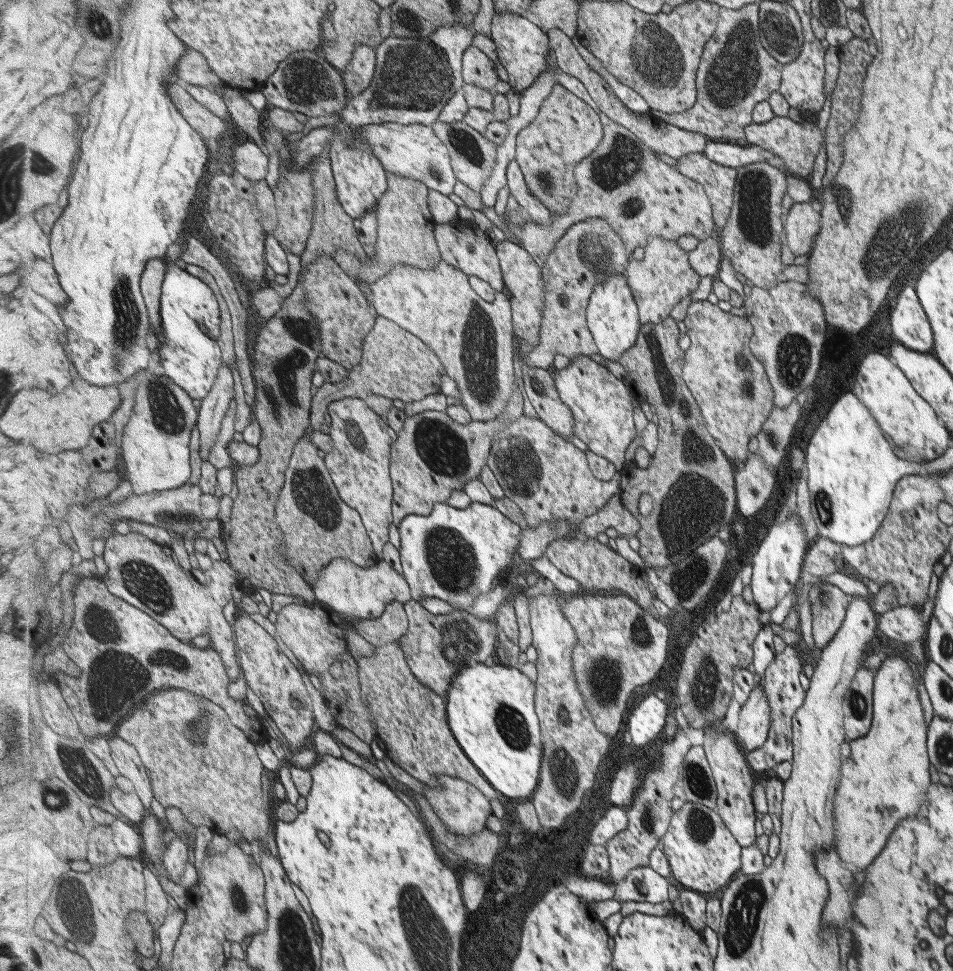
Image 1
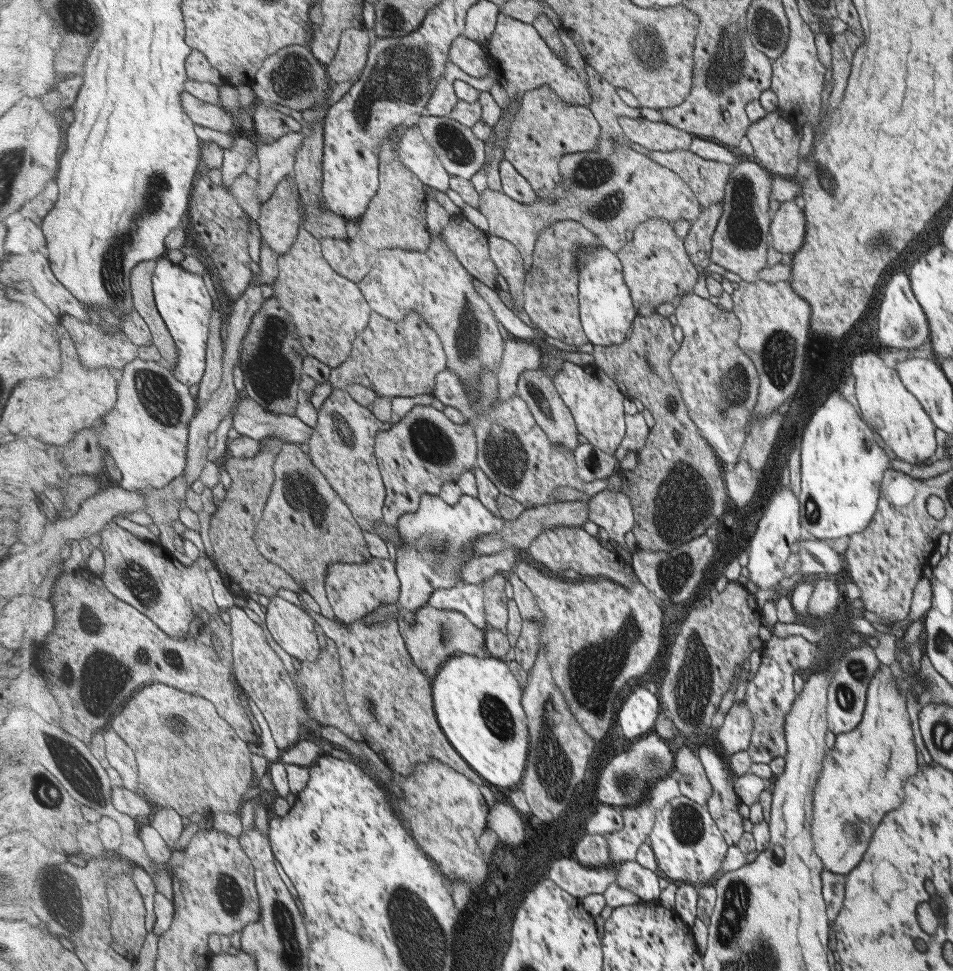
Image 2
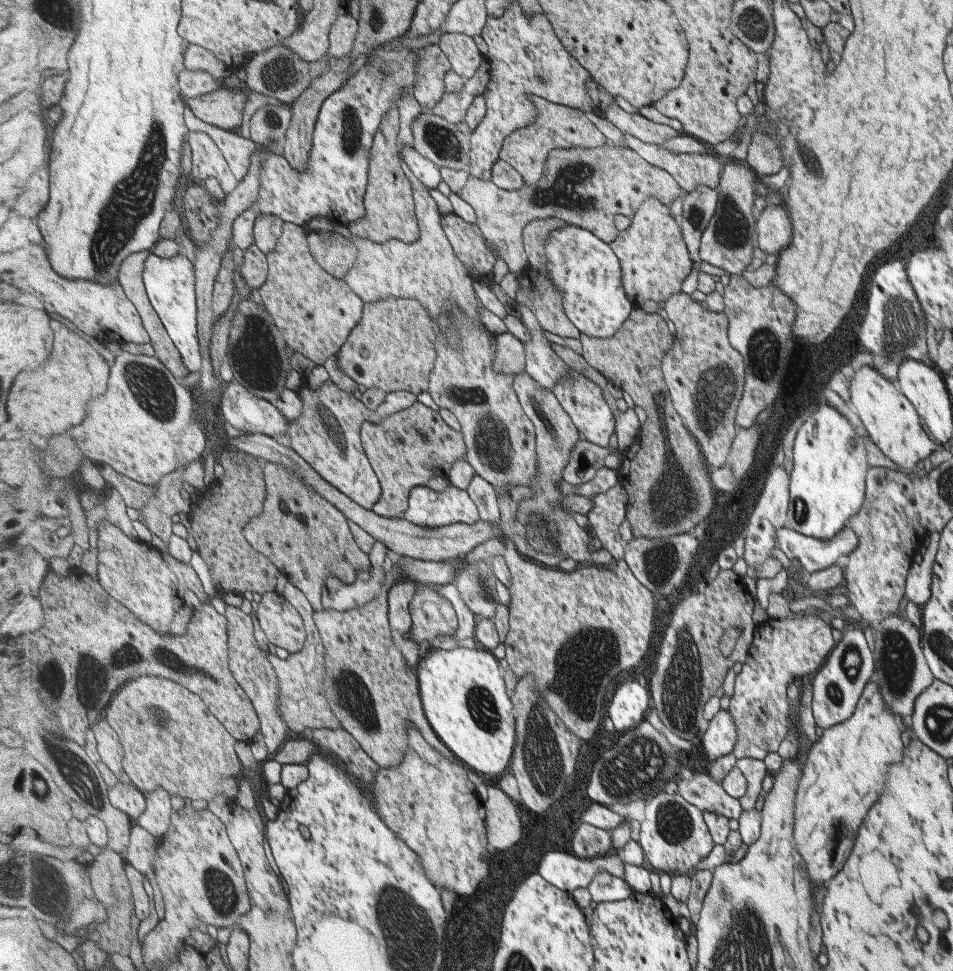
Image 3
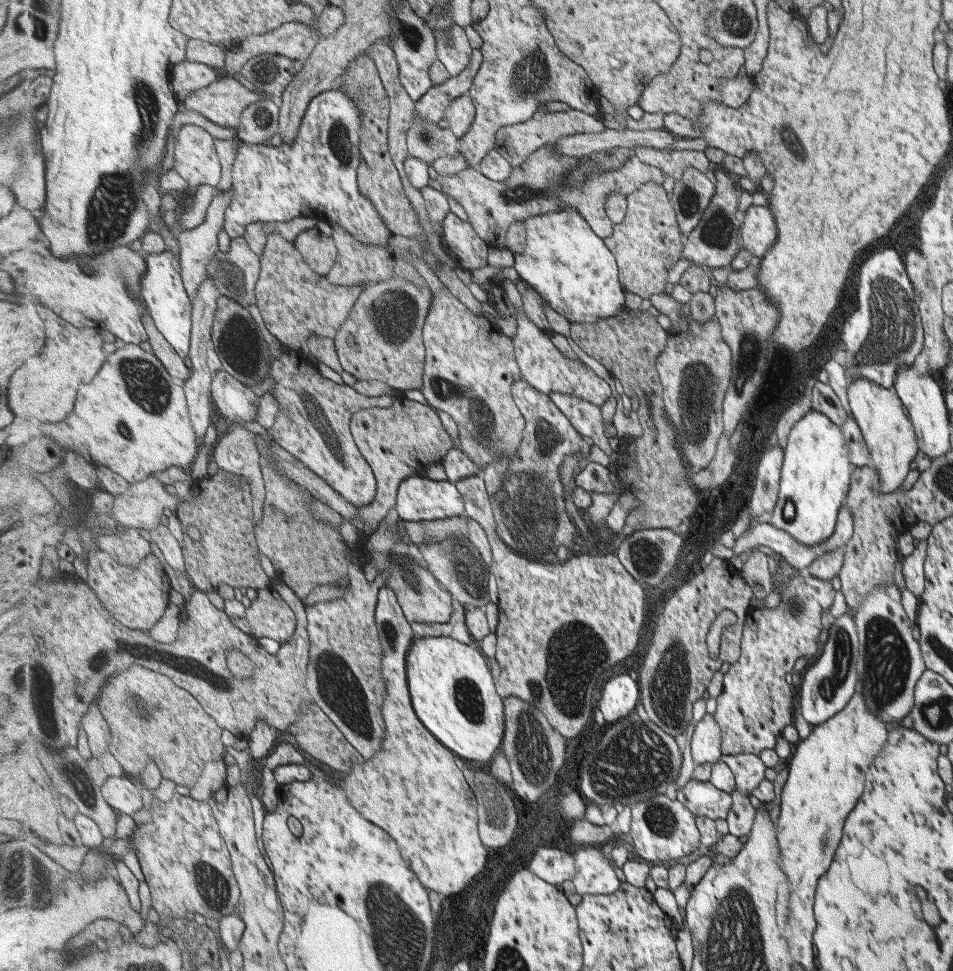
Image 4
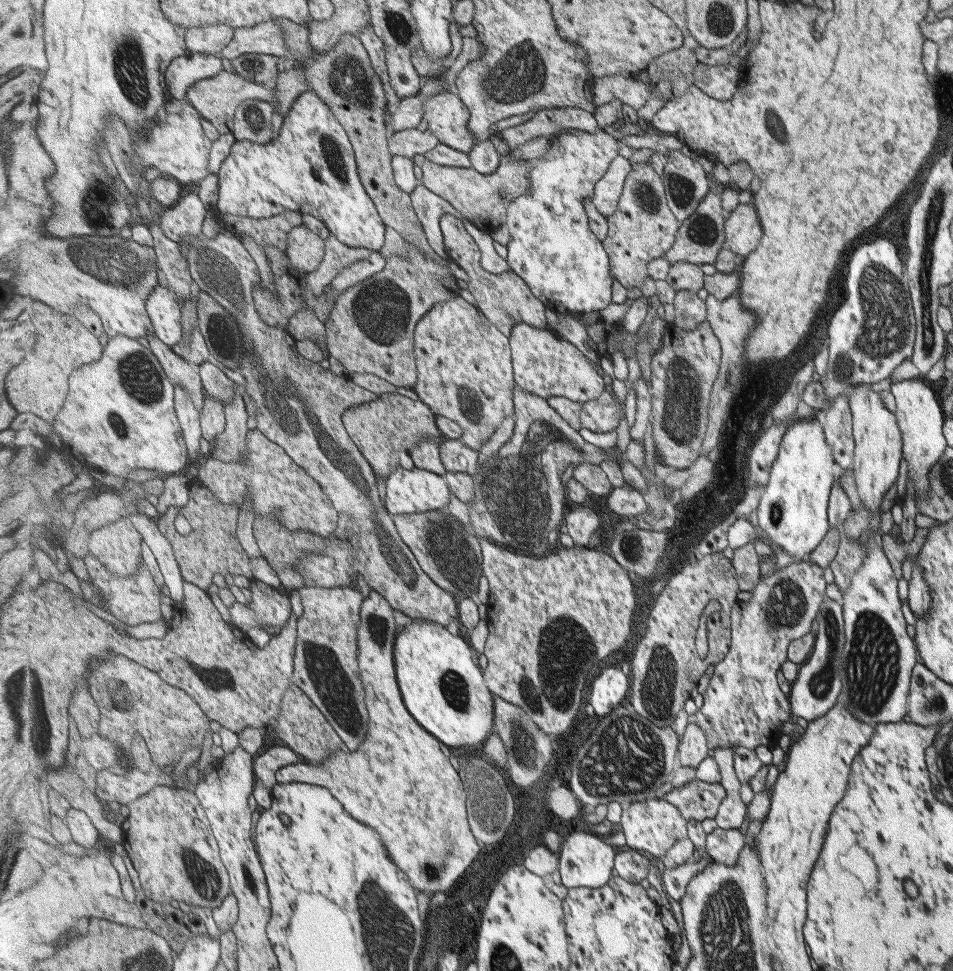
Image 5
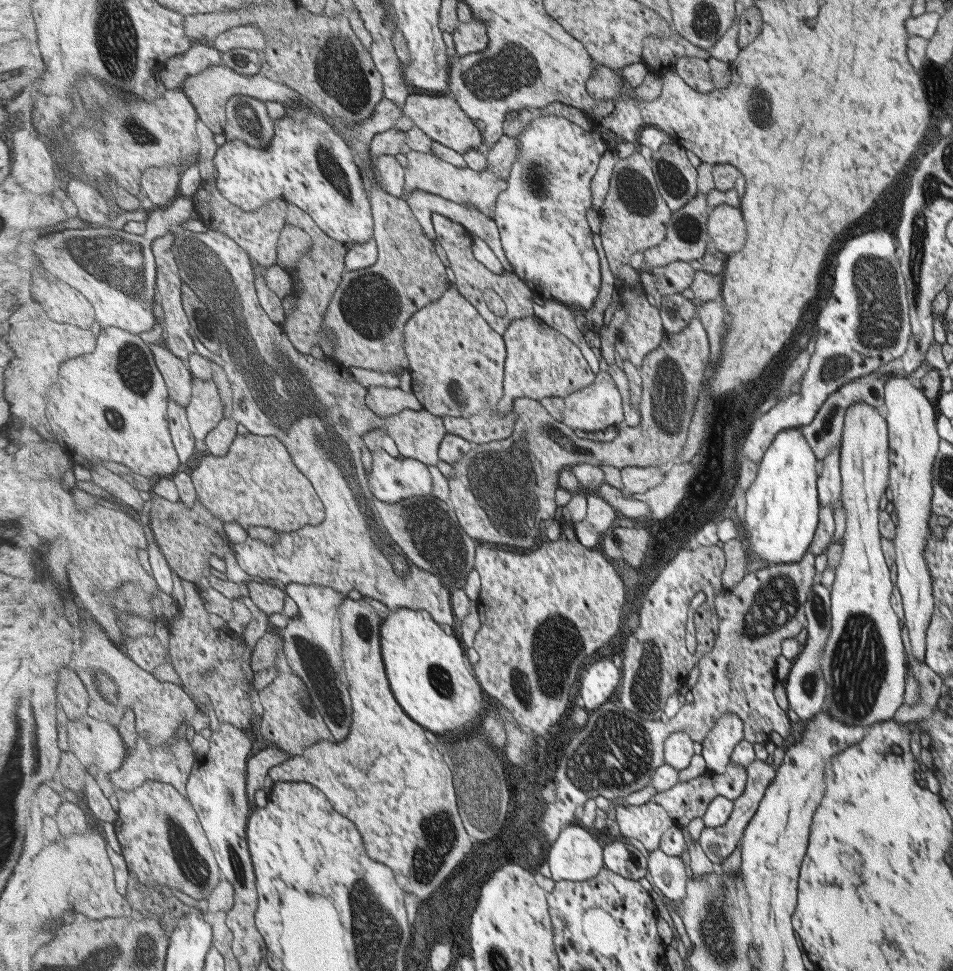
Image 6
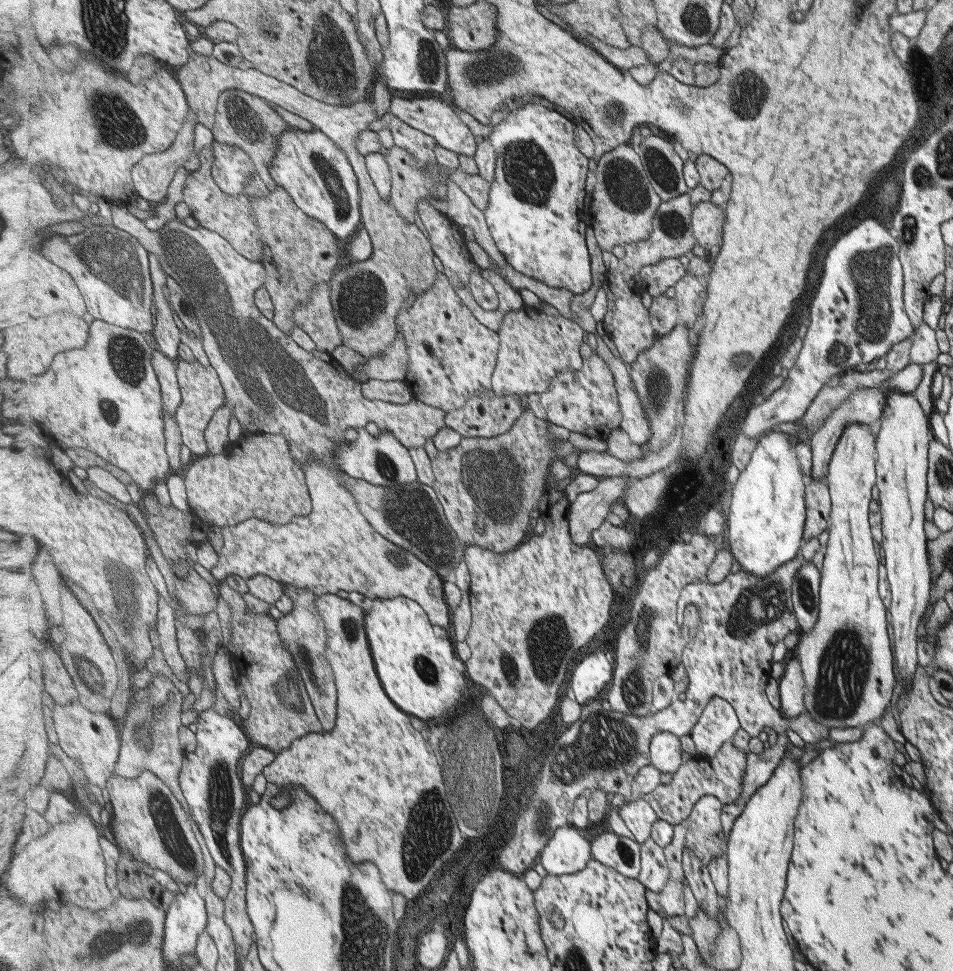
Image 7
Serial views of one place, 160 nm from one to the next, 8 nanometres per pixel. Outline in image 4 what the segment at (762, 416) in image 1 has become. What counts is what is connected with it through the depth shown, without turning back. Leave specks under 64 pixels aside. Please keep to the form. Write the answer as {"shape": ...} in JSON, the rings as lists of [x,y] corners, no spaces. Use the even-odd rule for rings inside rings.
{"shape":[[[669,293],[653,294],[648,298],[657,312],[665,314],[673,326],[669,330],[669,346],[659,355],[655,368],[661,384],[661,397],[665,402],[665,412],[669,422],[678,429],[678,439],[683,453],[687,458],[689,473],[697,473],[707,467],[715,454],[717,438],[721,436],[723,424],[721,422],[721,401],[729,384],[732,384],[731,351],[721,336],[721,326],[718,322],[692,321],[685,314],[681,314],[683,304],[672,298]]]}

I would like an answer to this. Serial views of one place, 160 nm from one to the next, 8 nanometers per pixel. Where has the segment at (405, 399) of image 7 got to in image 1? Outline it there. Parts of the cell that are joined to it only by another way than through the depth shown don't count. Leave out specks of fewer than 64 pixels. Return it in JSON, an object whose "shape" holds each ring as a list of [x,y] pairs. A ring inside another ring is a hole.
{"shape":[[[595,218],[578,222],[567,230],[542,267],[546,282],[546,307],[541,327],[542,339],[533,352],[525,357],[521,355],[524,364],[552,369],[557,354],[562,354],[571,360],[574,360],[578,355],[601,354],[588,325],[587,309],[590,305],[591,295],[600,282],[609,280],[614,274],[626,274],[630,257],[631,254],[626,249],[625,241],[618,232],[615,232],[611,223],[605,219]],[[516,388],[512,396],[511,406],[503,411],[503,415],[491,421],[475,421],[470,424],[460,424],[449,416],[448,413],[429,410],[405,420],[403,431],[398,434],[397,441],[393,443],[391,480],[393,480],[394,490],[394,522],[396,526],[403,522],[403,519],[410,514],[429,516],[436,504],[447,503],[455,490],[464,490],[467,483],[478,480],[483,468],[487,466],[487,458],[491,456],[493,440],[495,434],[505,433],[509,430],[509,425],[518,418],[518,414],[523,416],[523,396]]]}

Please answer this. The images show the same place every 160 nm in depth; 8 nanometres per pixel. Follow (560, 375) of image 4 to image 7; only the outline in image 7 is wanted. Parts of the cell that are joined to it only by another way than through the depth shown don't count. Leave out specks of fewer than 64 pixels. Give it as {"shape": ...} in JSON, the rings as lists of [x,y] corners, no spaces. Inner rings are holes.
{"shape":[[[525,306],[520,312],[513,310],[507,313],[501,328],[498,330],[502,341],[499,351],[498,365],[492,381],[492,388],[499,396],[508,394],[540,394],[547,392],[554,376],[560,372],[581,370],[584,360],[581,358],[581,344],[586,342],[589,335],[577,322],[563,315],[551,316],[532,306]],[[529,320],[529,330],[537,330],[539,340],[521,340],[521,322]]]}

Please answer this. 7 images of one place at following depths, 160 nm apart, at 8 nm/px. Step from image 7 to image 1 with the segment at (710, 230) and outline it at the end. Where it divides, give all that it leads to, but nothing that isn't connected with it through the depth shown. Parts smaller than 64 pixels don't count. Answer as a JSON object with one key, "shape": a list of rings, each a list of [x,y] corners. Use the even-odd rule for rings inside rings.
{"shape":[[[809,202],[793,203],[789,212],[783,217],[783,244],[786,244],[796,257],[807,254],[813,247],[814,237],[819,232],[819,212],[815,212]]]}

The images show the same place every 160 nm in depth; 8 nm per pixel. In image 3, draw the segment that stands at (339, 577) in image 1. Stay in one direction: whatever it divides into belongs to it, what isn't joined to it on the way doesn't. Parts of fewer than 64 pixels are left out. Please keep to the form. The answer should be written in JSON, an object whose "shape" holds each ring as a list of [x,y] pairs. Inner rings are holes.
{"shape":[[[383,542],[375,543],[373,551],[367,553],[371,560],[371,568],[369,570],[359,570],[357,578],[353,582],[345,582],[339,576],[331,575],[326,582],[323,591],[323,604],[327,609],[331,610],[353,610],[359,606],[365,606],[371,602],[381,591],[381,587],[385,584],[385,574],[383,572],[383,562],[385,558],[394,557],[390,549]]]}

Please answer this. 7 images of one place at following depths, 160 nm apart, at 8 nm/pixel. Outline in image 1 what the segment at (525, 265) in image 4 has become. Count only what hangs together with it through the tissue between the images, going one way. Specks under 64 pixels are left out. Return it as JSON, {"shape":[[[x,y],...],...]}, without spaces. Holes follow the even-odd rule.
{"shape":[[[614,274],[609,280],[600,282],[591,295],[587,309],[588,325],[601,355],[611,361],[619,360],[623,352],[627,352],[638,341],[642,332],[642,322],[638,301],[634,291],[629,286],[628,278],[624,274]]]}

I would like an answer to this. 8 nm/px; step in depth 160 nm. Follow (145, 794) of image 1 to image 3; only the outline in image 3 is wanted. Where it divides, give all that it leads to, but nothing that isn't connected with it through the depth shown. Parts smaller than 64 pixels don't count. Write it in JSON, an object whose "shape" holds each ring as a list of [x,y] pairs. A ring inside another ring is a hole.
{"shape":[[[105,719],[98,721],[91,726],[98,740],[98,751],[102,756],[102,761],[121,778],[125,776],[123,771],[123,746],[115,730],[109,726]]]}

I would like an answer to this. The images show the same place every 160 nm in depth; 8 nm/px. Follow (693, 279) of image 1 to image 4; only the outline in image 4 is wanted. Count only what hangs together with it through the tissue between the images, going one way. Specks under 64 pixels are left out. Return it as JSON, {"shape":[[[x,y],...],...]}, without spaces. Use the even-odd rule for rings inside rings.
{"shape":[[[647,183],[627,197],[625,220],[614,226],[614,233],[604,239],[613,251],[621,270],[625,291],[645,299],[661,294],[669,284],[669,268],[683,257],[684,234],[682,233],[670,194],[659,183]]]}

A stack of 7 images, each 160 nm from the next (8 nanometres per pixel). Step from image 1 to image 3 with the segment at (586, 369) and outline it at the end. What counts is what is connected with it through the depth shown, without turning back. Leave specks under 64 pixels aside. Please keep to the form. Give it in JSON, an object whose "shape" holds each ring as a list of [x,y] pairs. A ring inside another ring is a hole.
{"shape":[[[571,369],[570,378],[567,377],[561,380],[560,383],[555,384],[552,392],[563,406],[563,409],[571,416],[571,420],[583,432],[585,440],[608,448],[609,444],[611,444],[611,436],[615,433],[617,422],[615,422],[611,406],[607,404],[605,396],[603,396],[603,388],[599,384],[595,384],[593,380],[583,376],[583,374],[579,374],[577,370]]]}

